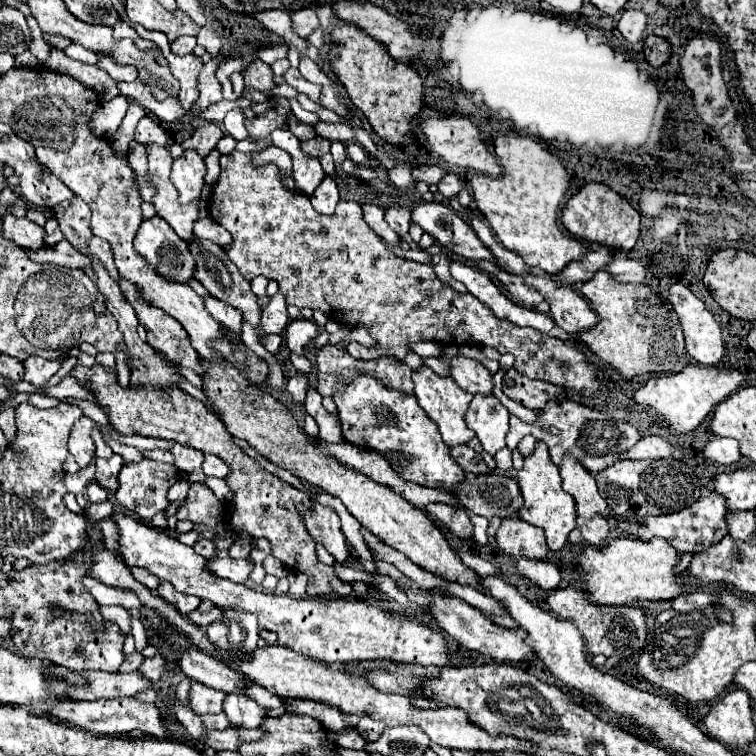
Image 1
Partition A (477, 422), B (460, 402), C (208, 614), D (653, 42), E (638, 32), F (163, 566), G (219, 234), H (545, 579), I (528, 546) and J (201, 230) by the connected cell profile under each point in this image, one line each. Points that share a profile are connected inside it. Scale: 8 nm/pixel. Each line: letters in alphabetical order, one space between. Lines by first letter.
A
B
C
D
E
F
G J
H
I

